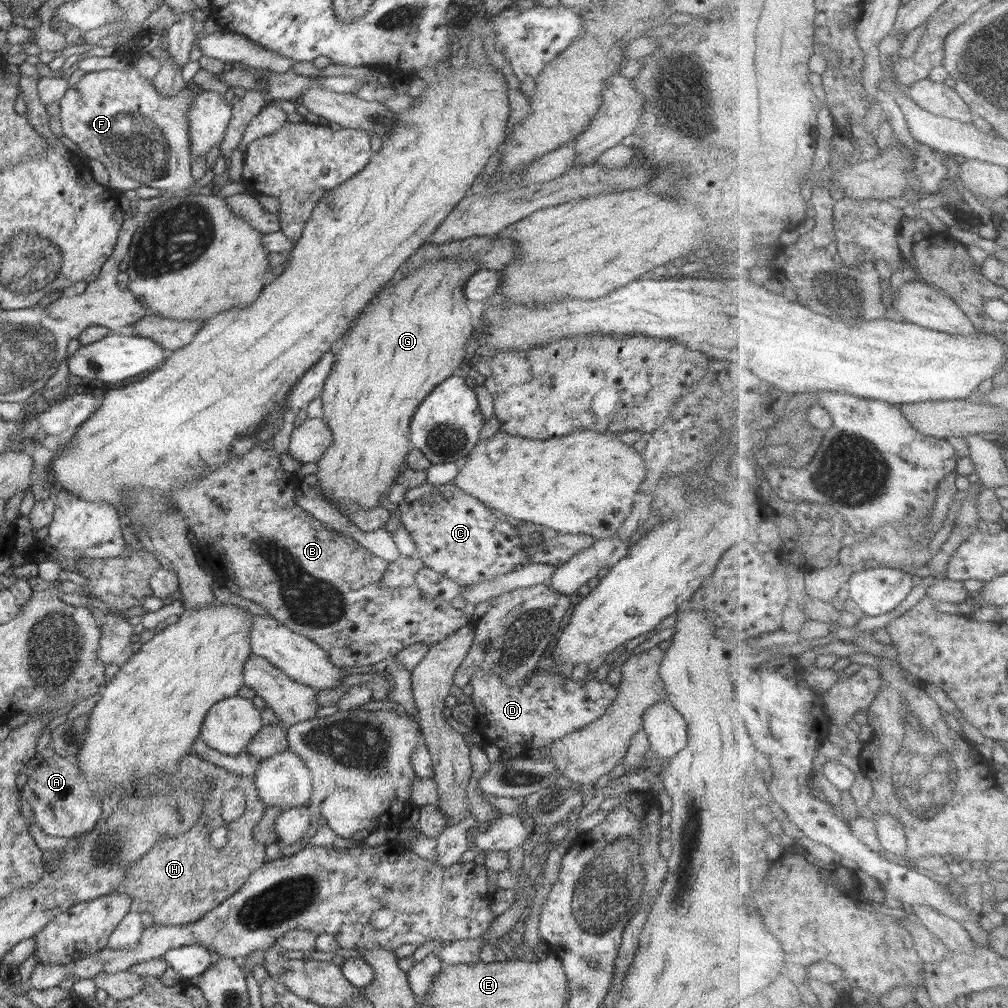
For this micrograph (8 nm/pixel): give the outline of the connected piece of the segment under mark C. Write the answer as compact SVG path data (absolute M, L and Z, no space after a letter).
M426 481L417 487L409 487L398 504L399 521L412 537L415 555L421 559L423 566L431 568L459 586L492 581L501 574L517 571L527 565L528 552L518 533L519 525L499 519L490 507L454 484L435 485Z

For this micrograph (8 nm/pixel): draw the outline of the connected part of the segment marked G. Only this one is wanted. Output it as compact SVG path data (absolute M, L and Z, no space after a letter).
M456 258L456 262L452 260L442 260L442 262L430 262L430 264L424 264L424 268L418 268L414 270L412 274L410 272L400 280L392 279L386 287L390 286L390 293L386 295L380 295L380 300L378 304L374 306L372 312L362 312L362 315L358 315L358 318L352 323L350 327L351 332L350 336L344 340L344 346L340 350L334 352L335 362L332 366L332 371L326 381L324 382L324 387L322 388L322 394L320 394L320 400L323 402L323 416L322 420L328 425L328 428L332 431L334 440L332 440L332 446L326 450L326 454L320 457L320 460L317 460L318 470L314 472L315 478L317 479L317 485L319 485L319 490L321 490L321 496L327 499L328 502L332 505L339 506L341 514L345 518L352 518L349 516L349 508L372 508L374 506L380 505L380 500L382 498L387 498L388 491L392 488L392 485L395 483L395 480L399 477L400 468L402 464L405 463L406 456L408 452L412 450L410 442L410 423L416 409L422 404L422 401L434 391L436 386L444 382L450 376L454 374L453 371L459 368L464 359L464 353L466 352L467 343L471 340L471 335L475 330L474 327L474 314L468 310L468 299L464 296L463 286L464 283L468 280L469 276L472 276L472 273L478 270L479 262L475 260L468 260L468 262L462 262L462 260Z

